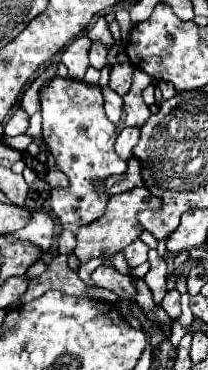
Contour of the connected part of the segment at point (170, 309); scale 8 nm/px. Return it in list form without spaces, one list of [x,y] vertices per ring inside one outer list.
[[[171,290],[171,292],[167,292],[167,294],[165,294],[165,298],[163,298],[163,302],[161,302],[161,306],[165,308],[165,312],[167,312],[173,320],[175,320],[175,318],[179,318],[179,314],[181,314],[179,298],[181,298],[181,294],[179,294],[177,290]]]

